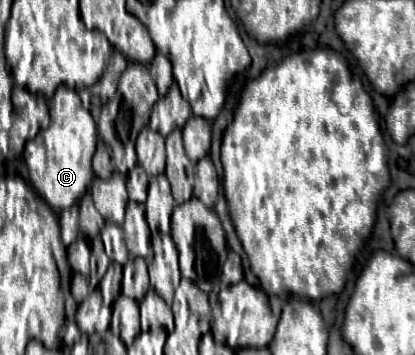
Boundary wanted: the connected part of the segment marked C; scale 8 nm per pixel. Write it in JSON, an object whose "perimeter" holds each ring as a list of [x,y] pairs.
{"perimeter":[[[60,85],[49,101],[50,125],[28,141],[23,159],[29,171],[29,180],[38,195],[54,209],[66,209],[76,203],[94,179],[92,155],[96,149],[96,125],[92,115],[82,107],[80,97]]]}

